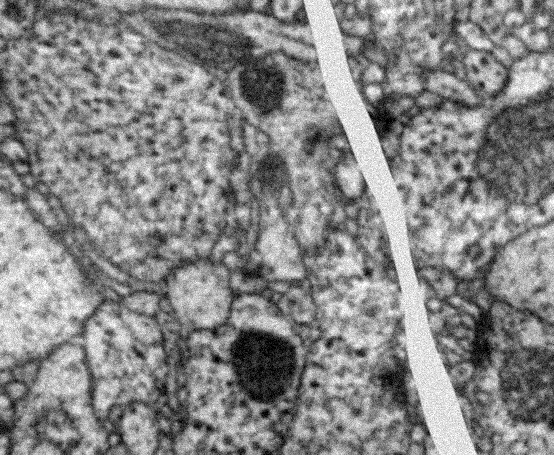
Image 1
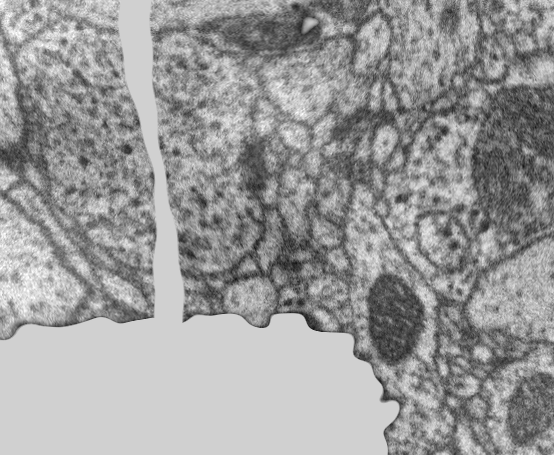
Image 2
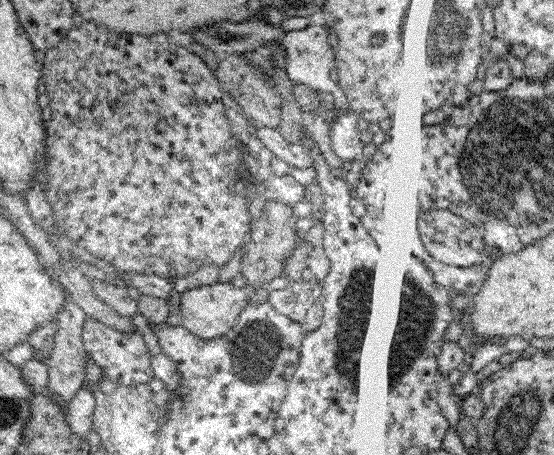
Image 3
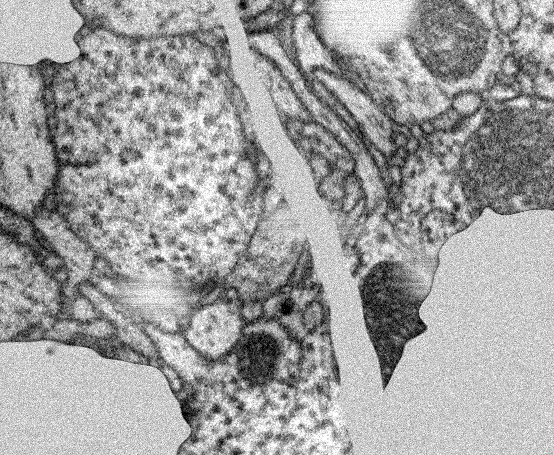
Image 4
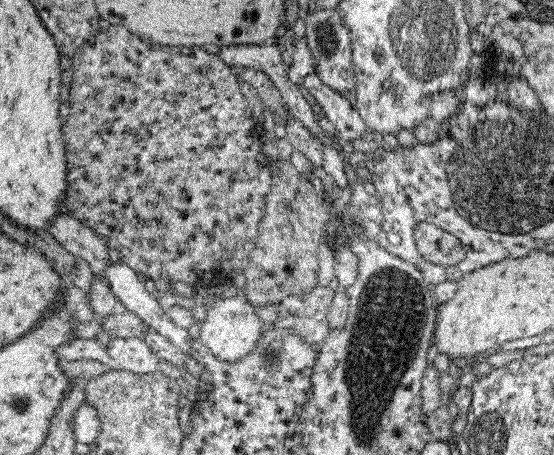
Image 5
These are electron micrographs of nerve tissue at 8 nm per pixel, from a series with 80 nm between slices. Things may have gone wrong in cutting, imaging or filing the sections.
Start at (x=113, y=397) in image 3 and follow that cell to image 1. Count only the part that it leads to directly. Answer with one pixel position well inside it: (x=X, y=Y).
(x=139, y=430)

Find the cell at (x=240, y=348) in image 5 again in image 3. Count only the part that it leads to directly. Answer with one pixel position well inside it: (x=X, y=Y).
(x=211, y=311)

